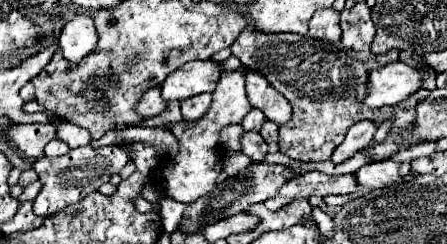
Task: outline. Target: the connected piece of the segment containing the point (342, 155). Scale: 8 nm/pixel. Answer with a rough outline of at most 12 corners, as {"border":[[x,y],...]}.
{"border":[[355,122],[331,162],[343,164],[371,142],[375,124]]}

